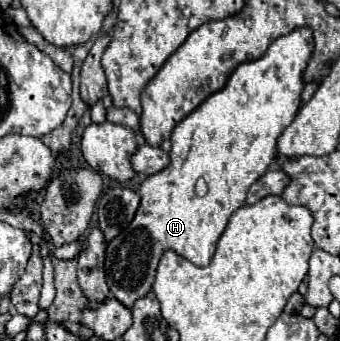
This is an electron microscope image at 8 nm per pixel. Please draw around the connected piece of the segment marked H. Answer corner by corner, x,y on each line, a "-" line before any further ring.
298,27
292,33
278,37
270,43
260,59
240,63
220,91
204,99
174,127
170,137
170,165
142,181
138,191
142,201
134,221
124,233
112,239
106,249
106,281
110,293
120,303
132,307
136,299
144,297
152,289
156,265
166,249
174,249
178,255
200,267
210,263
230,215
244,205
250,185
270,169
278,153
278,137
294,121
302,105
302,91
306,85
304,71
308,67
312,51
314,39
310,27

